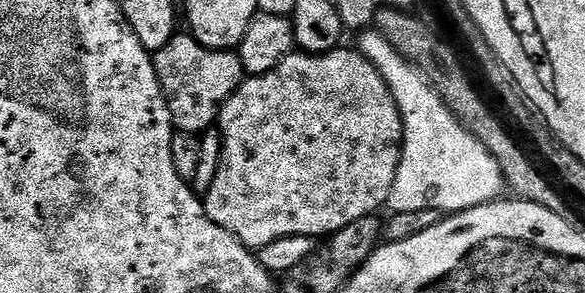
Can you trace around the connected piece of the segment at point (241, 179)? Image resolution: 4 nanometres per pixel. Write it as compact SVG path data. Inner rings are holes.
M340 48L324 54L292 52L289 56L285 56L285 60L281 60L277 69L244 77L241 85L233 92L233 96L226 98L223 107L219 109L217 129L219 137L223 139L223 147L217 176L213 176L213 184L205 195L207 215L209 220L213 220L213 224L225 228L225 232L229 232L252 252L257 252L265 244L273 244L273 240L281 240L285 236L305 236L319 240L324 236L337 233L341 228L357 220L372 217L379 212L375 210L382 211L387 205L387 197L393 188L393 180L397 176L397 168L403 151L401 112L379 69L355 48L351 50Z

